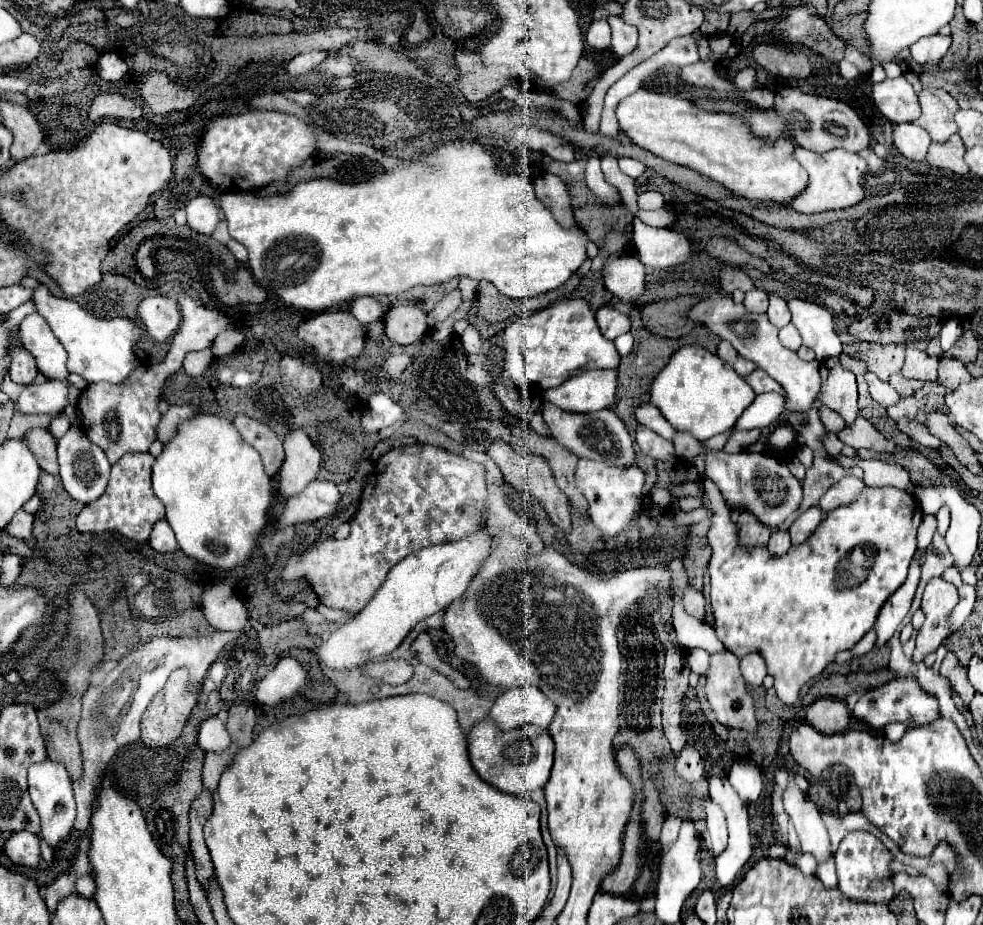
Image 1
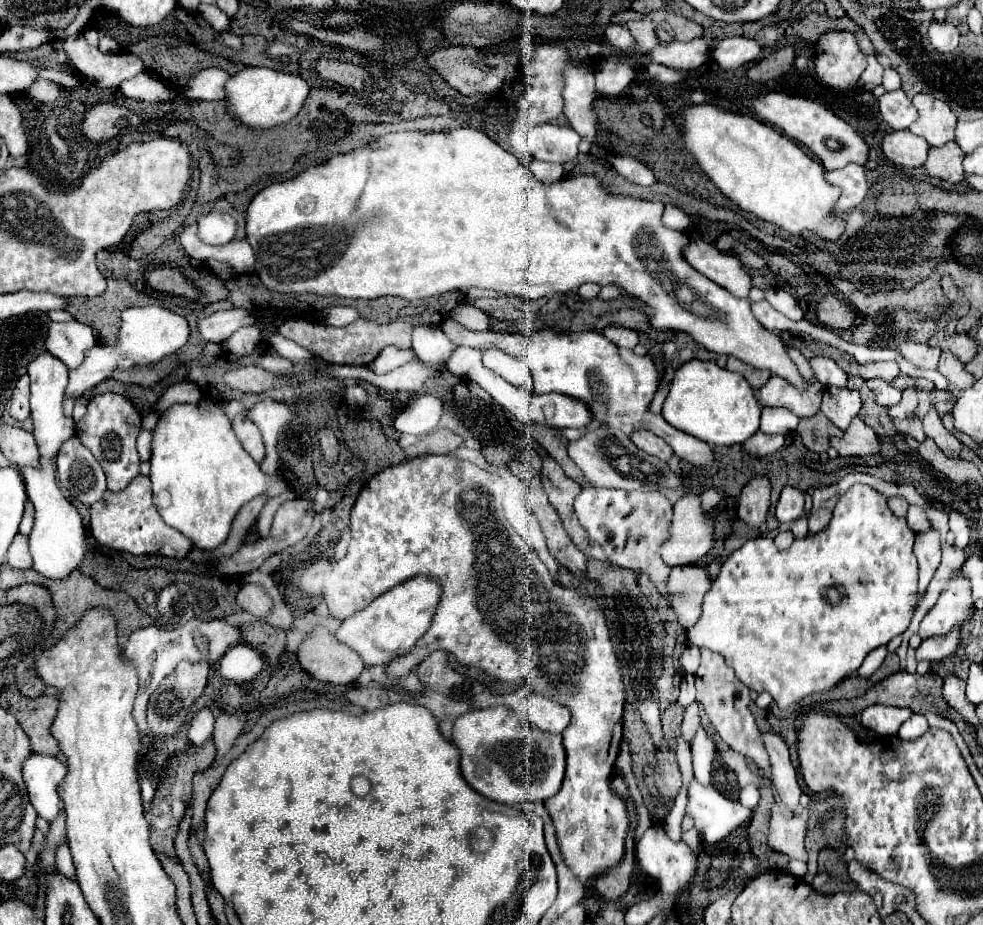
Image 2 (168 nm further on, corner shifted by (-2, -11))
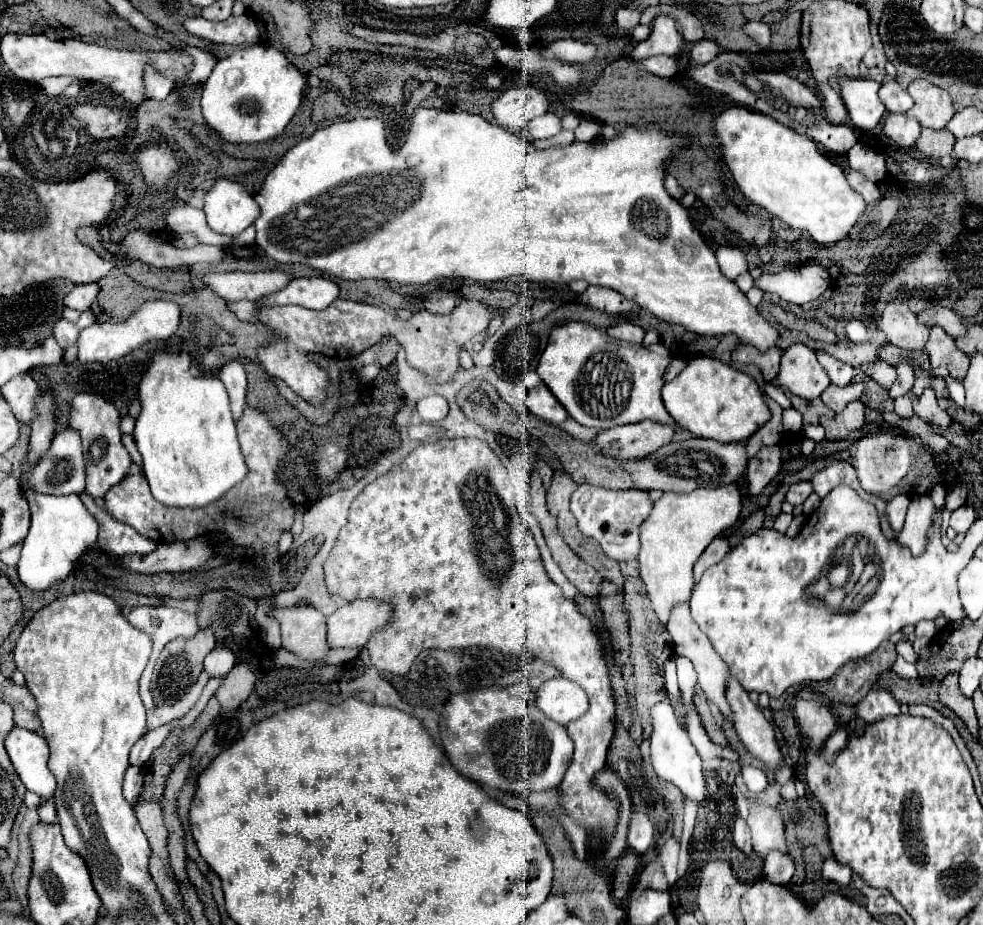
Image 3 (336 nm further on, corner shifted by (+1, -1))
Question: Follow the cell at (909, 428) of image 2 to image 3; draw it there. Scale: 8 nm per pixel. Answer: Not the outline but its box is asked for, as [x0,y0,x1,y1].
[896,393,916,417]

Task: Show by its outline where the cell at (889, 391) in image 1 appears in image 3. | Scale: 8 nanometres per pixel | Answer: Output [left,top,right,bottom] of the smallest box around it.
[864,359,896,389]

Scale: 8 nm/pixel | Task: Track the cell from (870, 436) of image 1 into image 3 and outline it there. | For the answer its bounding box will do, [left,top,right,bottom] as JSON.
[820,401,864,441]

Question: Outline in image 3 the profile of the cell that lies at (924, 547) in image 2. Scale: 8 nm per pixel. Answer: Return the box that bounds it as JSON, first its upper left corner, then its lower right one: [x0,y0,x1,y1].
[896,495,934,557]

